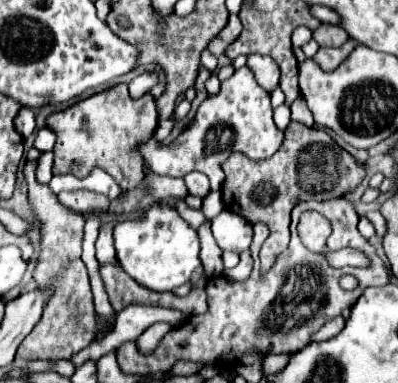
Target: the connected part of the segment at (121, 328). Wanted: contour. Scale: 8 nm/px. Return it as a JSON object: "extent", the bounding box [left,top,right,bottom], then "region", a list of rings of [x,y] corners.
{"extent":[72,305,186,367],"region":[[[130,305],[116,317],[114,331],[100,343],[90,343],[90,347],[82,349],[80,353],[72,355],[72,361],[76,367],[84,363],[86,359],[98,359],[114,349],[118,349],[126,341],[134,341],[146,327],[150,327],[156,321],[166,321],[172,327],[180,325],[186,319],[184,313],[176,309],[162,309],[162,307],[142,307],[142,305]]]}

